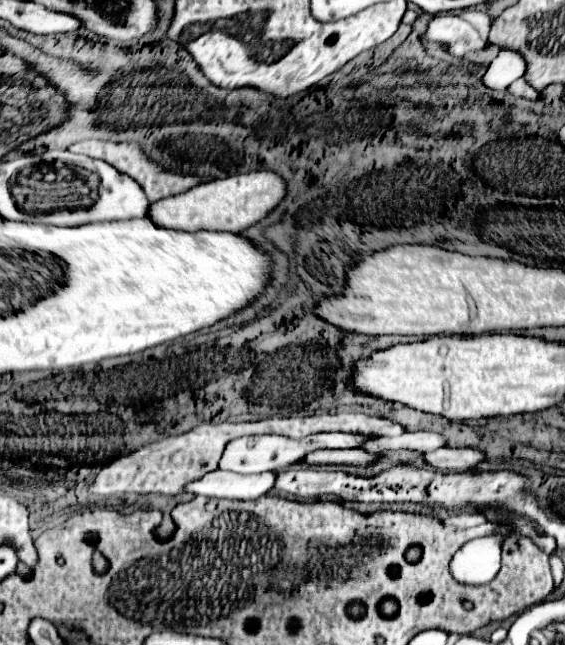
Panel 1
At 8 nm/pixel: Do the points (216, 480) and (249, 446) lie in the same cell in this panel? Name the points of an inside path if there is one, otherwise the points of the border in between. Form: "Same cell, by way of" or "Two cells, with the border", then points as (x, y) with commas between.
Two cells, with the border (218, 468), (227, 471), (234, 471), (235, 473), (240, 474), (255, 474), (267, 471), (274, 472)

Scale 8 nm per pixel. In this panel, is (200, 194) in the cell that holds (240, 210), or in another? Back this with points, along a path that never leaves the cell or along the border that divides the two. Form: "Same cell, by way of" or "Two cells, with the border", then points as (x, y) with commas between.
Same cell, by way of (232, 200)

